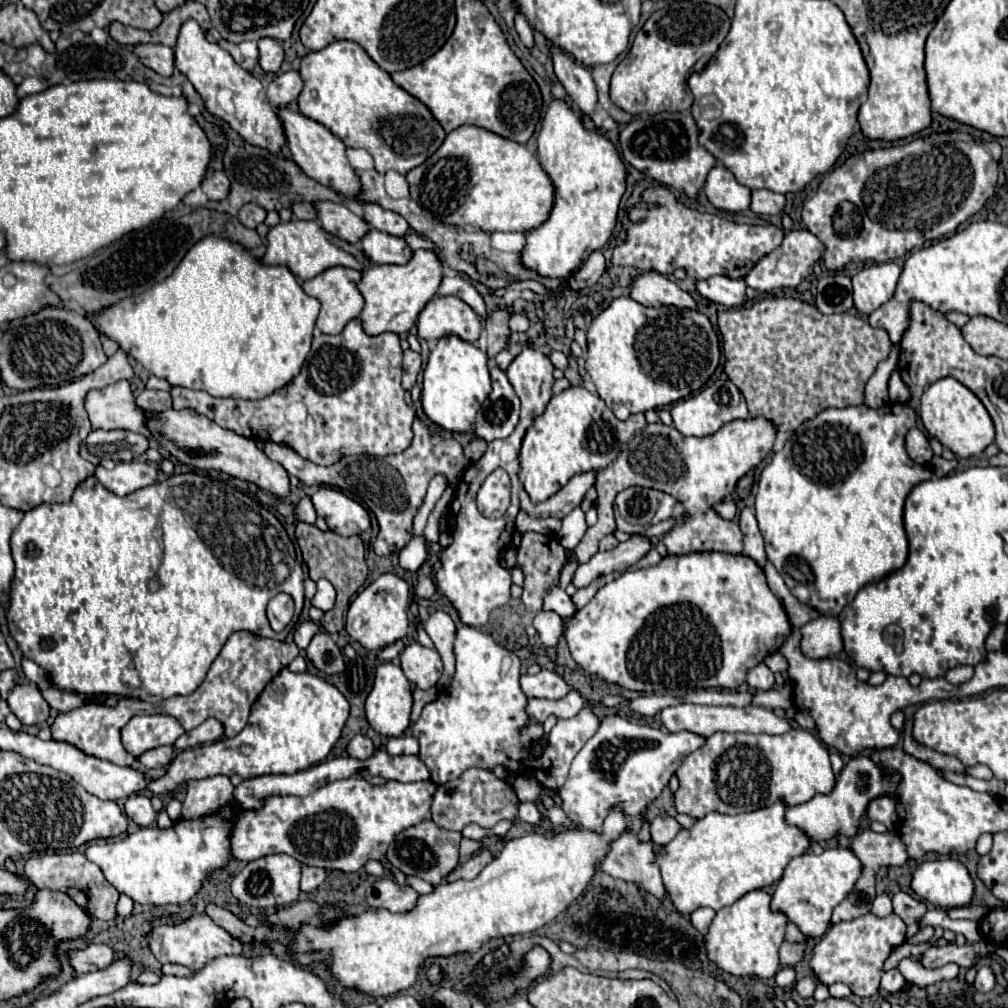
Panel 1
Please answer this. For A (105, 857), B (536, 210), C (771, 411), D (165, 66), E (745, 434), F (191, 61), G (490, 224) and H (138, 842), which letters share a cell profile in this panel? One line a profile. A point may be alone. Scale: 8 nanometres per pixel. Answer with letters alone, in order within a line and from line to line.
A H
B G
C
D
E
F

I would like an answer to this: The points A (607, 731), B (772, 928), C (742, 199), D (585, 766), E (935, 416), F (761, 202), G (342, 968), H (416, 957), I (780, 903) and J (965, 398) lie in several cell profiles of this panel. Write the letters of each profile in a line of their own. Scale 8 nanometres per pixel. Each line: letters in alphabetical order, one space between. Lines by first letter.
A D
B
C
E J
F
G H
I

